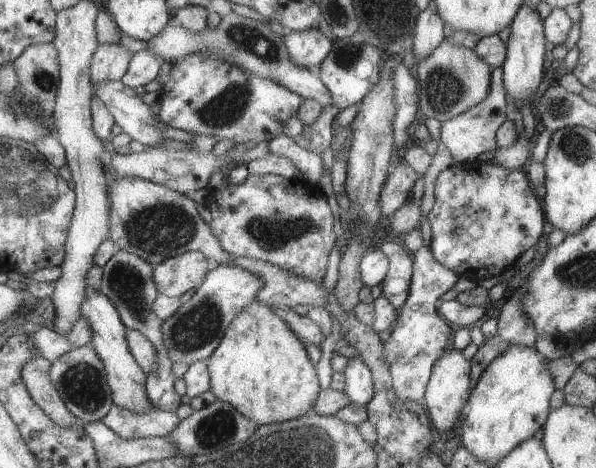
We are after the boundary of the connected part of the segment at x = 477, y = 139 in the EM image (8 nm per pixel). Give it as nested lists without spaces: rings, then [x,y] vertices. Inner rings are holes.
[[[494,83],[490,87],[487,99],[478,103],[475,107],[470,107],[468,111],[464,111],[464,113],[460,113],[460,115],[456,115],[456,117],[441,123],[442,142],[450,149],[456,164],[471,163],[477,160],[478,155],[499,148],[496,141],[496,133],[500,129],[500,125],[507,121],[506,110],[504,85],[502,83]]]

